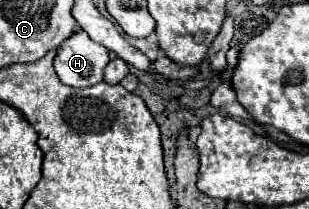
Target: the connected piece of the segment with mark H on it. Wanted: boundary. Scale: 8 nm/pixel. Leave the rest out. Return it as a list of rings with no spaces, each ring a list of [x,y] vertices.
[[[75,31],[55,55],[55,71],[63,85],[93,87],[103,81],[103,69],[109,63],[109,51],[91,41],[85,31]]]

